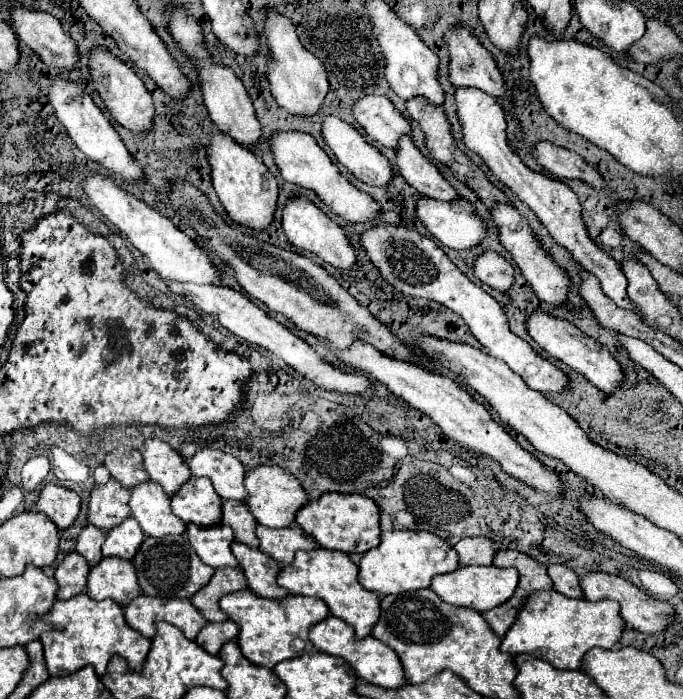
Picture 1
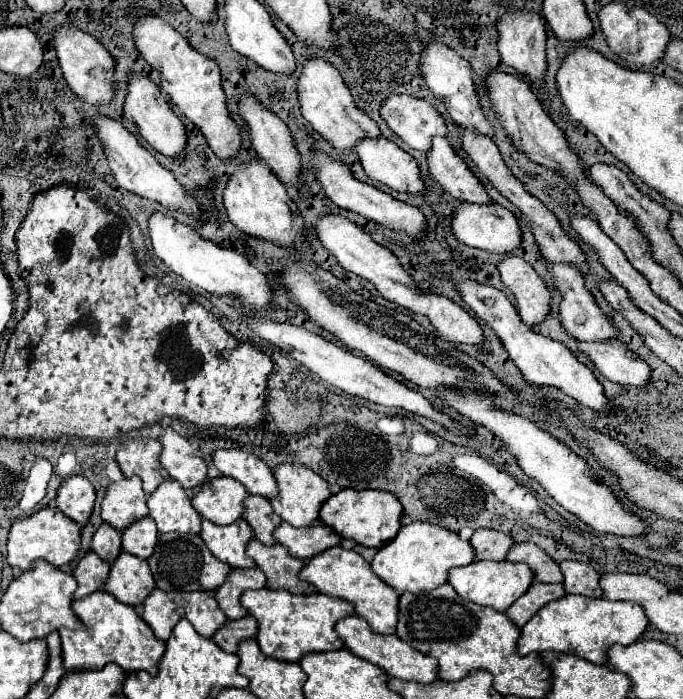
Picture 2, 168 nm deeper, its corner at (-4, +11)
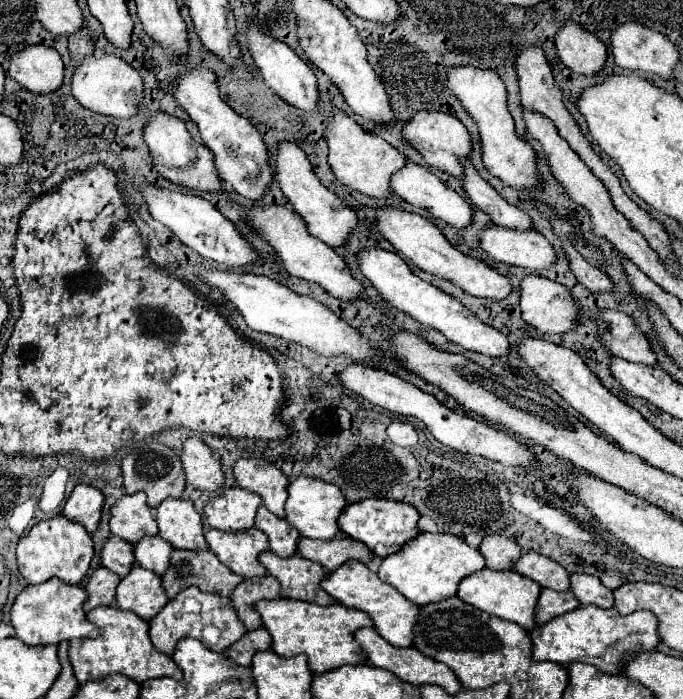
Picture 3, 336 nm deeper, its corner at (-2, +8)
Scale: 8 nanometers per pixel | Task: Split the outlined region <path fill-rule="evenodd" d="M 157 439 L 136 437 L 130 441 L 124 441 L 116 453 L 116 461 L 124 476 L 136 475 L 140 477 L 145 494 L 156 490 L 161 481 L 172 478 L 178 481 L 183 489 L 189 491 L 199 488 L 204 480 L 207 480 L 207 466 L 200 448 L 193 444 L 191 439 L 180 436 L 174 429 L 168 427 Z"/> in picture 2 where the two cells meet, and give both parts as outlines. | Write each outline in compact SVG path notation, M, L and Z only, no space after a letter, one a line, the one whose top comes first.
M168 427L160 439L160 465L168 472L169 478L178 481L183 489L189 491L199 488L207 480L207 466L200 448L191 439L180 436Z
M136 437L124 441L116 453L116 461L124 476L140 477L145 494L156 490L161 481L169 478L168 472L161 467L159 457L161 443L157 439Z

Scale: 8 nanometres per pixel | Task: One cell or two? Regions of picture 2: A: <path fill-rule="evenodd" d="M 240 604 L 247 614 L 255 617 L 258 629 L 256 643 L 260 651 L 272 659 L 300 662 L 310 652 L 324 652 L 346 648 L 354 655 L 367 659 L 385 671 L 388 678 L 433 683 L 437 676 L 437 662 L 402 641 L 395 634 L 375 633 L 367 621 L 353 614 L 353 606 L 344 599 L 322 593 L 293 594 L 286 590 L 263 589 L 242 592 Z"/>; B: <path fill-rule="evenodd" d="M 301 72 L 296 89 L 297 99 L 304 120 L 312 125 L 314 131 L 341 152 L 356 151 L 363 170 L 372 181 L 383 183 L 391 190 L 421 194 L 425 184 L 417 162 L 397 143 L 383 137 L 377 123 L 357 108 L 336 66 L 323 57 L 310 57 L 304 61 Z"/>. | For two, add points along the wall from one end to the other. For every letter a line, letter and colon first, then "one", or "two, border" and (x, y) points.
A: two, border (353, 614), (342, 617), (333, 627), (344, 647)
B: two, border (381, 134), (378, 136), (362, 136), (353, 146), (354, 149)

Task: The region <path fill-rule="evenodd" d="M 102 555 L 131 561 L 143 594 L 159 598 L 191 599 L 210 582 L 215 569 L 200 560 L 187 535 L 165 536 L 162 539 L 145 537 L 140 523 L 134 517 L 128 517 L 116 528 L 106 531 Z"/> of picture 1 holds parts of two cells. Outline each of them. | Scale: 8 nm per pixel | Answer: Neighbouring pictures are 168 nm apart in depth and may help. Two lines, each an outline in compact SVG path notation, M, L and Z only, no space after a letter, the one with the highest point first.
M128 517L122 524L116 525L116 528L106 531L102 555L132 561L143 540L145 535L140 523L134 517Z
M187 535L165 536L162 539L145 537L131 562L136 568L143 594L159 598L191 599L210 582L215 569L200 560Z

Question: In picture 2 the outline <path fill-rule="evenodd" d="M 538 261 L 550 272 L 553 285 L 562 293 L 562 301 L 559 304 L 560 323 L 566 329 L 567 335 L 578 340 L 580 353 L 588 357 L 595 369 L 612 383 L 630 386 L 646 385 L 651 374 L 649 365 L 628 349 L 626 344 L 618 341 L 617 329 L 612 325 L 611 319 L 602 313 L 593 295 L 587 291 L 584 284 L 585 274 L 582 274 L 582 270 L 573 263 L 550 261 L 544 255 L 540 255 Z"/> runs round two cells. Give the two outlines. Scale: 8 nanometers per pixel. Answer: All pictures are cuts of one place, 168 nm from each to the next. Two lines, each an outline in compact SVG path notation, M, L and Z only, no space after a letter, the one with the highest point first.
M540 255L538 261L550 272L553 285L562 293L559 315L560 323L566 329L567 335L582 341L610 341L617 338L617 329L612 325L611 319L602 313L593 295L587 291L584 284L585 274L582 274L582 270L577 265L568 262L553 262L544 255Z
M617 338L610 341L578 340L577 344L580 353L588 357L595 369L612 383L630 386L648 383L649 365Z

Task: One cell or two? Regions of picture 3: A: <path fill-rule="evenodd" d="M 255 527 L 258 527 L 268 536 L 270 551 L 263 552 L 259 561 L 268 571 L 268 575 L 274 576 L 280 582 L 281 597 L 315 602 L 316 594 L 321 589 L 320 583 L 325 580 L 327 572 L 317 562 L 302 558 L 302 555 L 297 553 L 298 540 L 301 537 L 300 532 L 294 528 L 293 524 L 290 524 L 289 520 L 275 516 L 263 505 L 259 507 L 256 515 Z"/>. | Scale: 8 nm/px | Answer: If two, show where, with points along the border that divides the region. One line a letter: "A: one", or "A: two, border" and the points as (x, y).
A: two, border (270, 551), (282, 557), (297, 553)

